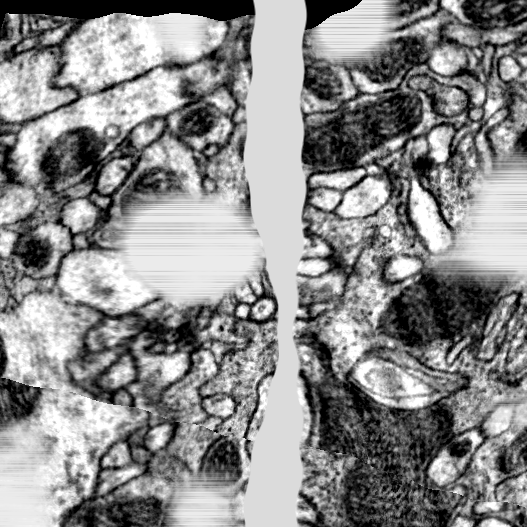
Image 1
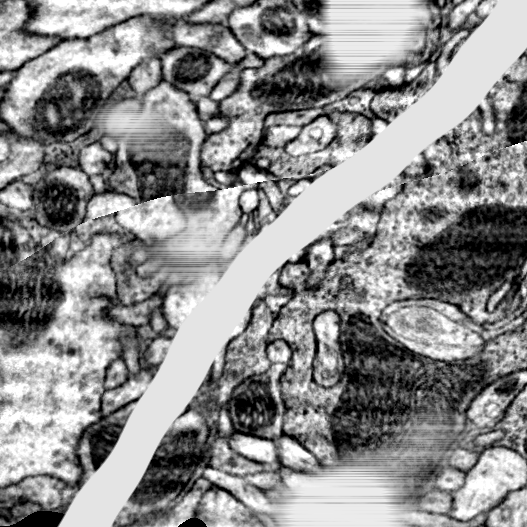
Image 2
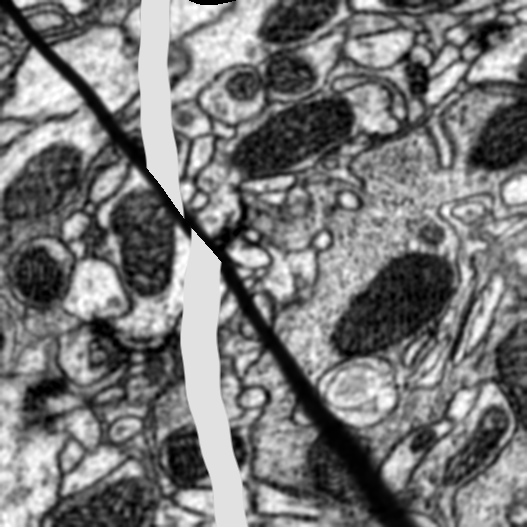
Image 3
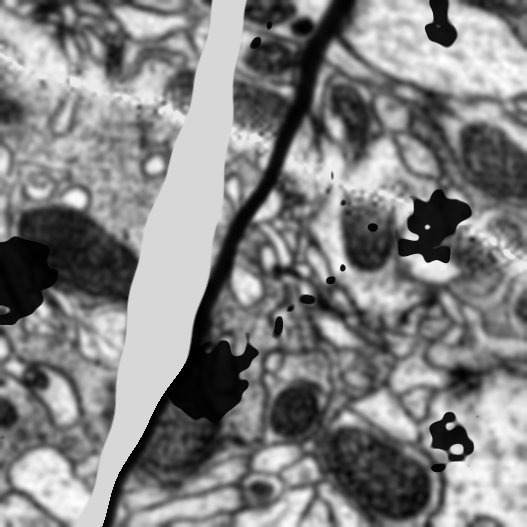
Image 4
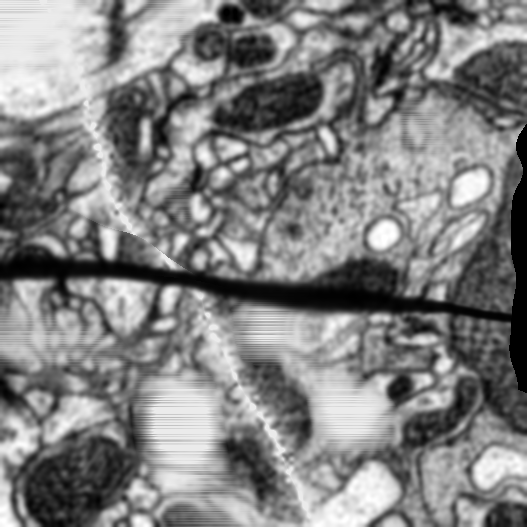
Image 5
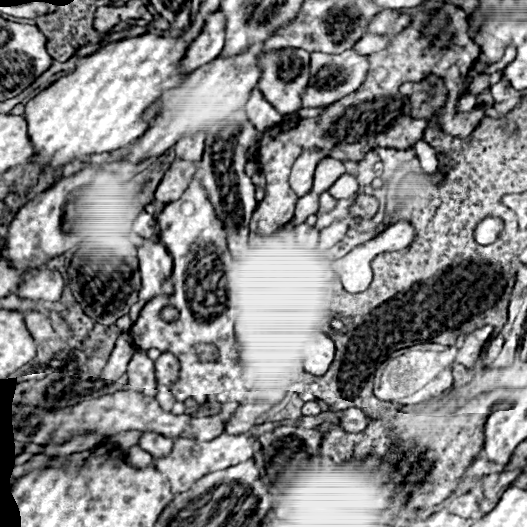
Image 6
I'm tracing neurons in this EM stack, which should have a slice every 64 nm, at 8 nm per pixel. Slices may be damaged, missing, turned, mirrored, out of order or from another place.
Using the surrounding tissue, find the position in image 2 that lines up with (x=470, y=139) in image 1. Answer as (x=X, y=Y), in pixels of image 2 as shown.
(x=429, y=65)

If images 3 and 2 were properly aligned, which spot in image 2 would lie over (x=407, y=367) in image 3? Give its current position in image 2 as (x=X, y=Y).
(x=489, y=316)

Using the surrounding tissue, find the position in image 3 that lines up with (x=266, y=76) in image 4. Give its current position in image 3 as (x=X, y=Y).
(x=288, y=97)

